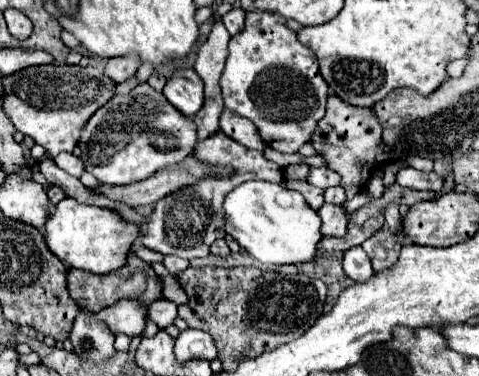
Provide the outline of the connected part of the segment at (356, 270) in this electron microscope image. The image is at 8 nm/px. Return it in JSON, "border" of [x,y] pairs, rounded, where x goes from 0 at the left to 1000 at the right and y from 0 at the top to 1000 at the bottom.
{"border":[[[743,654],[743,660],[731,660],[722,676],[718,676],[718,723],[739,745],[739,750],[760,750],[764,739],[772,739],[781,729],[777,718],[777,702],[772,702],[772,686],[768,676]]]}

